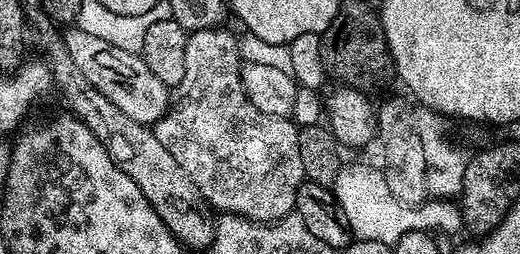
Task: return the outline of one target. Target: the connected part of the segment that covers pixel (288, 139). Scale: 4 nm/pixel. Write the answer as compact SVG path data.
M220 26L197 30L187 37L185 46L185 78L181 78L178 88L174 89L173 99L170 101L166 114L155 125L153 130L157 134L157 139L161 141L161 146L181 162L185 174L193 178L193 182L198 186L203 199L207 201L212 209L220 208L218 211L232 216L243 216L246 220L258 220L260 224L270 224L280 220L282 216L290 216L295 210L295 199L299 185L303 183L305 177L301 166L301 146L299 145L299 128L294 120L285 116L274 116L273 114L261 114L253 102L245 94L245 86L241 86L241 59L239 54L239 40L231 32L226 32L226 27Z

